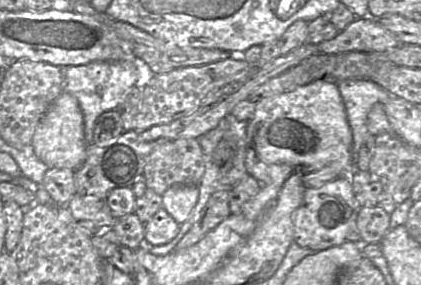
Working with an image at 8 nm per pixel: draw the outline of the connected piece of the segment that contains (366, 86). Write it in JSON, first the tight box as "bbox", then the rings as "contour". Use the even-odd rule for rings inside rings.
{"bbox":[338,79,395,168],"contour":[[[347,79],[343,80],[341,82],[338,82],[338,88],[340,90],[345,109],[347,114],[347,120],[350,125],[352,135],[353,135],[353,153],[354,153],[354,168],[355,168],[355,158],[357,155],[357,151],[359,150],[361,143],[367,140],[368,136],[370,135],[370,132],[367,127],[367,116],[371,108],[377,104],[385,104],[387,103],[392,97],[395,97],[391,92],[381,87],[379,84],[374,82],[373,80],[369,79]]]}

